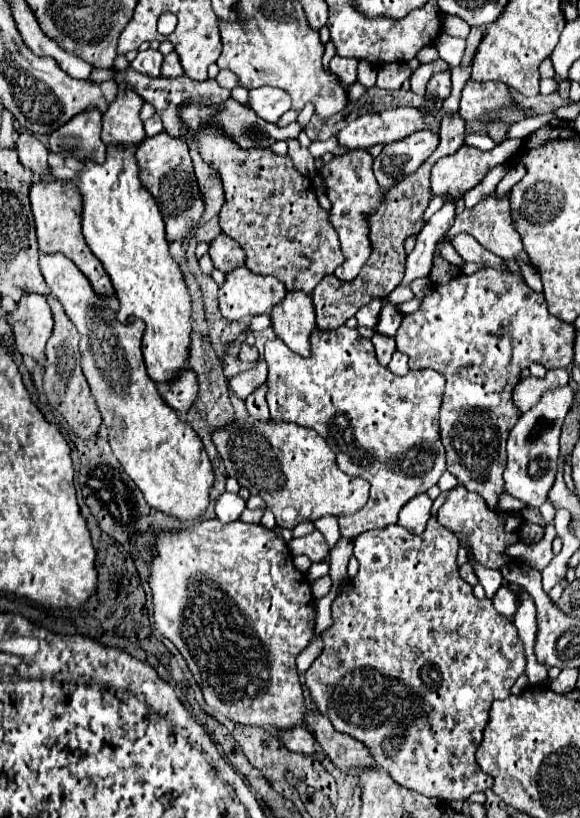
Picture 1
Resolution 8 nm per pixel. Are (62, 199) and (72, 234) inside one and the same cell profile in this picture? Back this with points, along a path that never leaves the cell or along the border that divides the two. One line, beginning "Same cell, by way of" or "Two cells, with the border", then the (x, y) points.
Same cell, by way of (64, 217)

